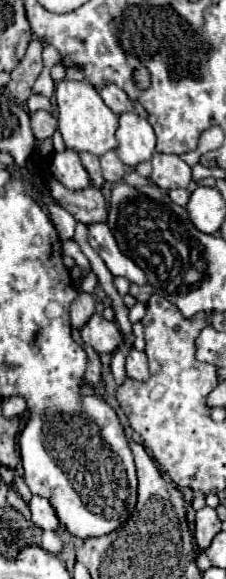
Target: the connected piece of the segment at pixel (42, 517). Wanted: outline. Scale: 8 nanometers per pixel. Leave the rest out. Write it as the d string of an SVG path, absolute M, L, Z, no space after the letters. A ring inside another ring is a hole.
M32 496L32 500L28 502L30 506L30 514L32 514L32 522L38 524L42 530L54 530L54 532L62 532L62 524L58 524L58 516L54 516L54 508L50 506L50 502L42 496Z

